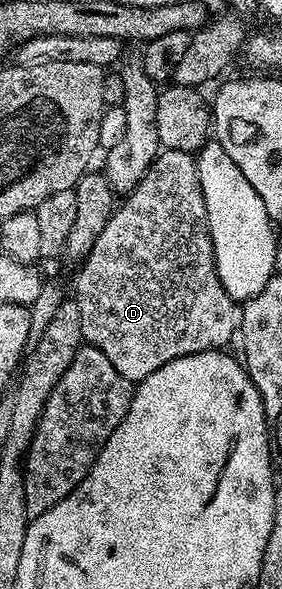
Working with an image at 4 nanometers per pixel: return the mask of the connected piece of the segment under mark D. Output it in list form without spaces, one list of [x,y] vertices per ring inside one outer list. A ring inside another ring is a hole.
[[[162,149],[155,161],[150,165],[150,169],[140,179],[140,183],[133,191],[125,194],[126,201],[115,208],[114,213],[108,219],[104,231],[100,231],[100,239],[92,247],[92,251],[87,255],[86,260],[81,262],[78,278],[72,285],[72,299],[78,304],[80,311],[80,327],[82,328],[82,339],[87,345],[94,345],[104,355],[108,355],[108,360],[124,379],[131,383],[142,381],[152,371],[160,371],[164,363],[172,363],[172,359],[180,359],[184,355],[193,353],[203,353],[209,349],[222,349],[230,340],[235,340],[240,329],[240,305],[232,300],[228,291],[220,283],[220,275],[216,271],[214,262],[214,252],[212,251],[212,239],[210,238],[210,228],[206,222],[206,208],[204,207],[204,195],[200,191],[200,179],[198,178],[198,162],[195,154],[176,151],[175,149]]]

